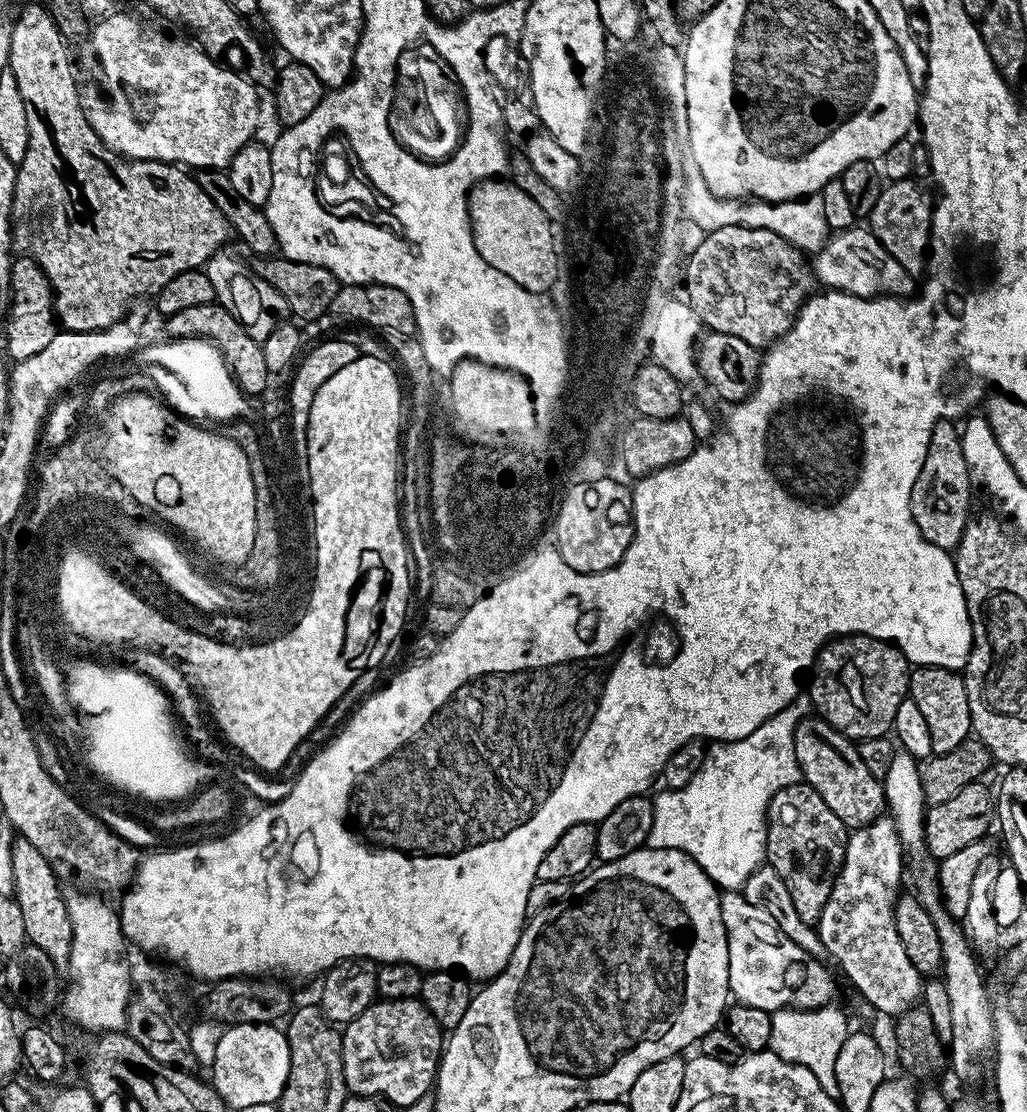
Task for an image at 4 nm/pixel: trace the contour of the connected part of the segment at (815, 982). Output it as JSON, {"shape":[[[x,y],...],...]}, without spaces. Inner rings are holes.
{"shape":[[[725,891],[720,905],[728,939],[728,991],[735,1003],[769,1010],[789,1006],[819,1008],[833,1003],[836,980],[828,973],[823,959],[802,950],[798,942],[790,942],[766,910],[746,902],[743,891]]]}

